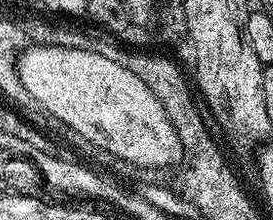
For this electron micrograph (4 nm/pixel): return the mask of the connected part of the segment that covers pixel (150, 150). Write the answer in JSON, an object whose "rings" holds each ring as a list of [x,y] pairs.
{"rings":[[[28,46],[22,49],[17,56],[21,86],[25,86],[25,90],[29,90],[32,100],[37,101],[42,111],[49,111],[54,117],[65,121],[77,135],[87,139],[94,147],[102,148],[111,158],[122,160],[124,165],[128,166],[131,162],[139,164],[167,164],[167,160],[175,160],[175,156],[179,156],[179,140],[175,140],[175,132],[171,132],[169,116],[167,116],[164,106],[158,101],[153,91],[149,90],[149,87],[141,82],[139,72],[136,69],[126,68],[125,65],[127,64],[122,59],[93,54],[89,50],[73,50],[72,48]]]}

